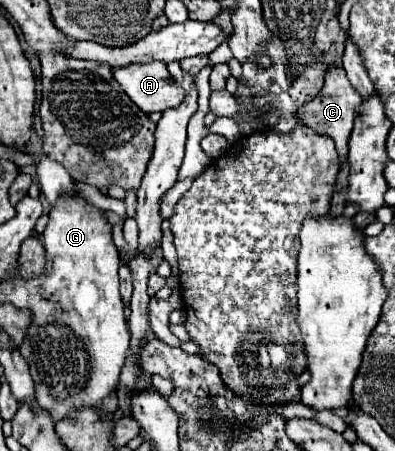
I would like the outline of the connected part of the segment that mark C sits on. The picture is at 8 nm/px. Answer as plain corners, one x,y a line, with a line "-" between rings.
330,67
326,71
322,91
318,93
318,97
314,97
306,105
302,105
302,109
298,109
298,117
302,117
302,123
306,127
314,129
316,133
330,135
336,143
340,161
344,161
348,155
348,139
352,133
352,125
354,125
354,109
356,109
356,105
360,105
360,101
362,101
362,97
356,93
352,83
348,81
344,69
342,67

